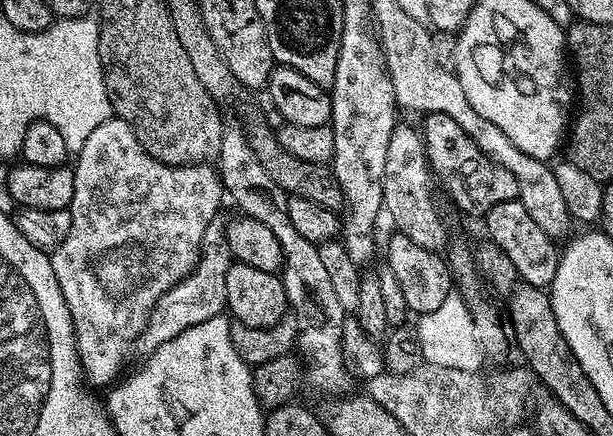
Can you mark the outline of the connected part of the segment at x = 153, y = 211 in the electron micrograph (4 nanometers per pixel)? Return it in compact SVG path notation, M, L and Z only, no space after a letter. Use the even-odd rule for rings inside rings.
M116 117L103 121L91 133L91 137L84 142L81 151L76 152L75 159L77 159L77 163L72 164L75 177L75 197L67 208L71 213L71 233L67 233L65 240L51 252L51 258L55 269L55 281L59 281L63 301L67 305L73 322L74 346L77 347L80 374L84 378L86 375L95 386L101 387L104 383L112 384L118 378L117 370L120 369L121 362L125 359L125 351L127 355L127 345L132 344L135 337L139 337L139 333L145 328L151 309L159 301L159 297L163 297L163 293L167 293L167 289L171 289L180 279L189 275L197 263L203 237L207 233L207 229L214 226L216 219L213 218L216 217L217 210L221 207L223 188L218 174L208 166L169 167L165 163L155 161L155 157L148 155L143 149L143 145L139 145L131 125L127 125L127 121Z

